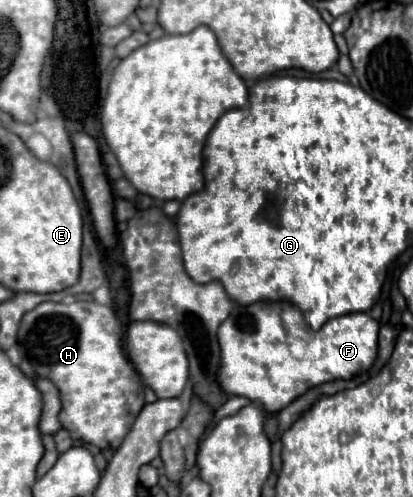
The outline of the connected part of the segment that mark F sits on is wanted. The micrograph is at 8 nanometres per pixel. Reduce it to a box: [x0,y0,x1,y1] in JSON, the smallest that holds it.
[216,301,378,413]

